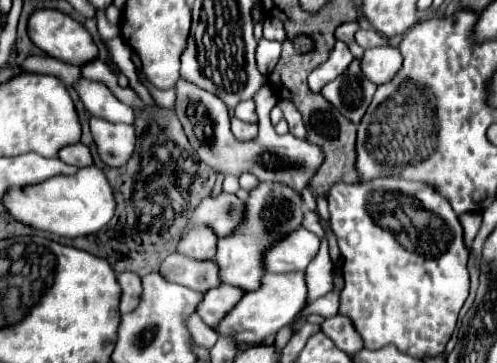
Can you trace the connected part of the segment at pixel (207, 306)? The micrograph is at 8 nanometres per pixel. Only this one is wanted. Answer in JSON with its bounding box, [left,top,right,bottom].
[197,285,241,327]

